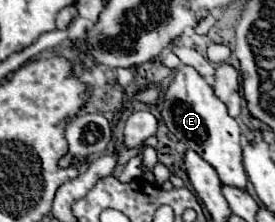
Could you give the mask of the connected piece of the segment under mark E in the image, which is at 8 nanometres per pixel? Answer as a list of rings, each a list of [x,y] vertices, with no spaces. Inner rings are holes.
[[[180,64],[176,68],[176,76],[162,96],[162,120],[180,142],[184,142],[188,148],[198,152],[206,162],[214,166],[224,184],[246,188],[248,178],[242,166],[240,146],[242,130],[238,122],[228,114],[226,104],[216,96],[212,86],[194,66]]]

